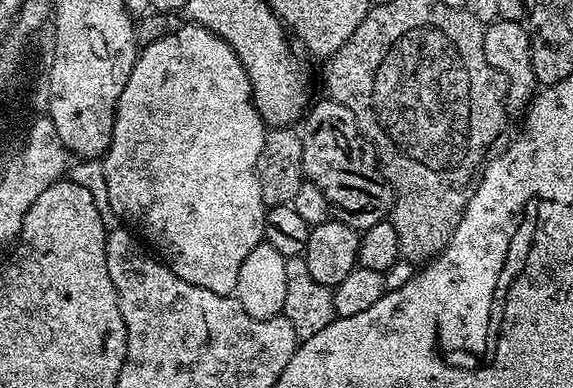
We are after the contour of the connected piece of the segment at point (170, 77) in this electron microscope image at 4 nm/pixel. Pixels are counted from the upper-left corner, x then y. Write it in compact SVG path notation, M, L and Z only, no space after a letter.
M184 24L181 30L176 30L173 34L172 31L165 32L158 40L154 40L139 51L134 68L130 72L130 80L126 80L126 88L122 88L122 96L118 96L112 139L102 158L106 190L109 192L113 215L117 219L121 218L124 221L121 223L131 227L145 243L151 244L155 253L172 269L174 276L182 276L186 284L206 288L206 292L235 295L242 262L256 245L264 241L266 207L255 169L262 156L265 133L264 121L261 120L260 113L252 103L252 84L246 74L246 68L238 60L232 46L214 32L195 24Z

